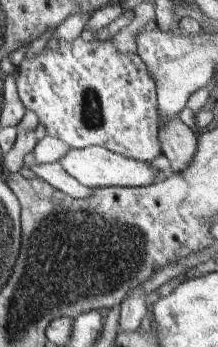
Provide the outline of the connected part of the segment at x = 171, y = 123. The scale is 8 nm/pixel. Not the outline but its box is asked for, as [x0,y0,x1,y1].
[160,118,197,173]

